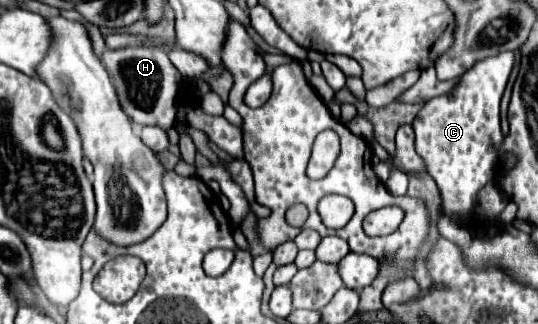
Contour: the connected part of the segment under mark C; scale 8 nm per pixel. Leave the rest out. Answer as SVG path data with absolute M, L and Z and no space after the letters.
M503 51L496 57L478 61L462 75L458 87L450 95L430 99L412 123L416 131L416 151L440 189L442 213L452 219L462 219L462 215L472 209L476 193L494 177L498 147L504 141L500 102L514 63L513 51Z

